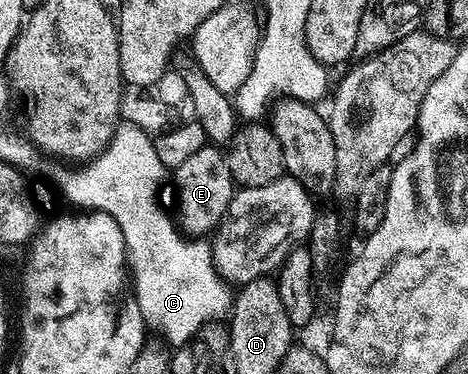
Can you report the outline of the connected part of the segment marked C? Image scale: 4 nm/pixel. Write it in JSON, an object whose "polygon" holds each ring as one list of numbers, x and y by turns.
{"polygon":[[118,124,113,130,112,141,92,161,80,166,79,176,73,177,73,181,61,181,60,185,65,185,65,189,60,196,78,210,106,213,115,219,115,223,119,223,127,250,127,265,131,270,131,284,146,326,155,325,170,346,185,347,198,336,202,326,213,318,220,318,217,317,220,313,230,312,231,289,213,265,210,242,190,239,178,232,174,218,170,214,168,217,164,207,157,202,161,184,167,181,167,168,159,161,153,140,137,125]]}

